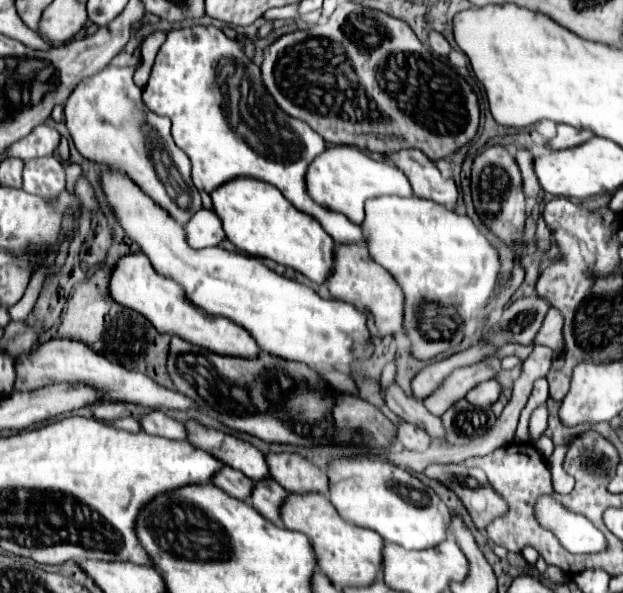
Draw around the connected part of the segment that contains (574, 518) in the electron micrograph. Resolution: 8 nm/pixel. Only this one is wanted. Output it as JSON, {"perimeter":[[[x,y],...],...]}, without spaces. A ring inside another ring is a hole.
{"perimeter":[[[540,496],[534,504],[534,512],[538,524],[552,532],[568,552],[596,554],[606,548],[606,538],[596,526],[592,526],[584,516],[564,508],[564,504],[552,496]],[[600,542],[604,542],[604,546]]]}

